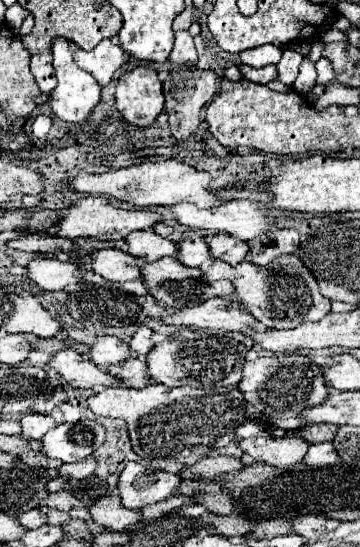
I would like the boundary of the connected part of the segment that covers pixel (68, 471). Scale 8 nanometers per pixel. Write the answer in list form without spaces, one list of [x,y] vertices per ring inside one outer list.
[[[89,456],[87,460],[83,462],[77,462],[77,464],[63,464],[59,468],[59,476],[67,478],[67,480],[83,480],[87,476],[91,476],[97,468],[97,460],[93,456]]]

